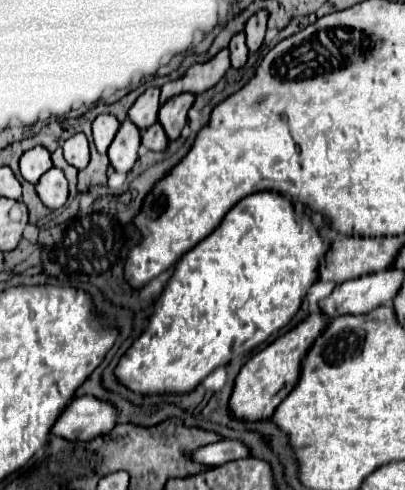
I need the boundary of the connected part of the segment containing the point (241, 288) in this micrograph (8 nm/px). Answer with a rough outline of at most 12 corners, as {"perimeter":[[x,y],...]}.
{"perimeter":[[241,199],[177,261],[115,375],[191,391],[293,319],[329,243]]}

